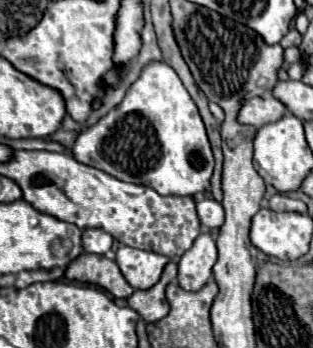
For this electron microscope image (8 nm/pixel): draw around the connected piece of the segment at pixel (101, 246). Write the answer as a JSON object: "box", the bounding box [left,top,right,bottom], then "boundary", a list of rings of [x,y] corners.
{"box":[81,228,113,254],"boundary":[[[87,228],[87,230],[83,230],[81,242],[83,242],[85,252],[105,254],[111,248],[113,238],[105,230],[101,230],[101,228]]]}

